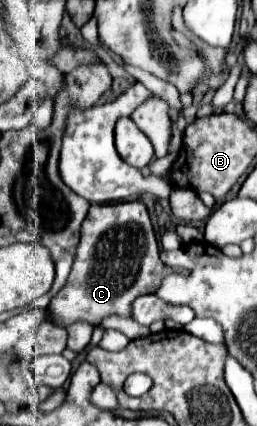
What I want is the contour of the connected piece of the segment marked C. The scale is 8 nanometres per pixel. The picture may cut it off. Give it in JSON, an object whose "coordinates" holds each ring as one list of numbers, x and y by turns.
{"coordinates":[[140,199,110,203,110,205,92,205,88,211,88,217,82,223,82,235,80,235,80,243,76,249,76,259,74,259,74,267,70,271,68,283,52,299,48,309,52,311,54,307,54,315,56,319,60,319,60,323,88,321,92,325,98,325,100,319,108,315,128,317,132,299,154,293,162,277,164,277,164,263,160,261,158,241,156,241,156,233,154,233,146,205]]}

